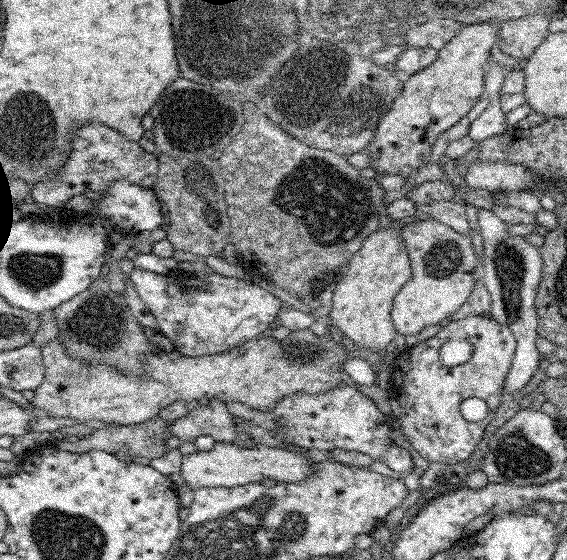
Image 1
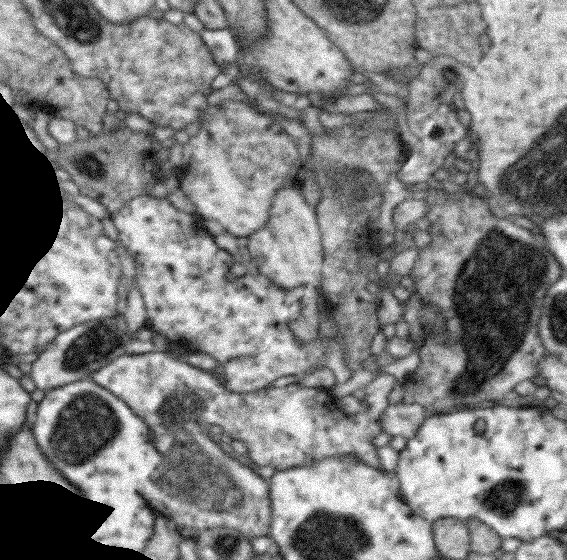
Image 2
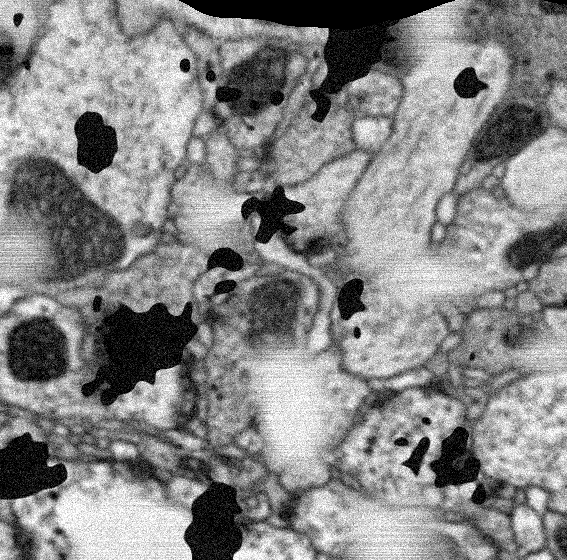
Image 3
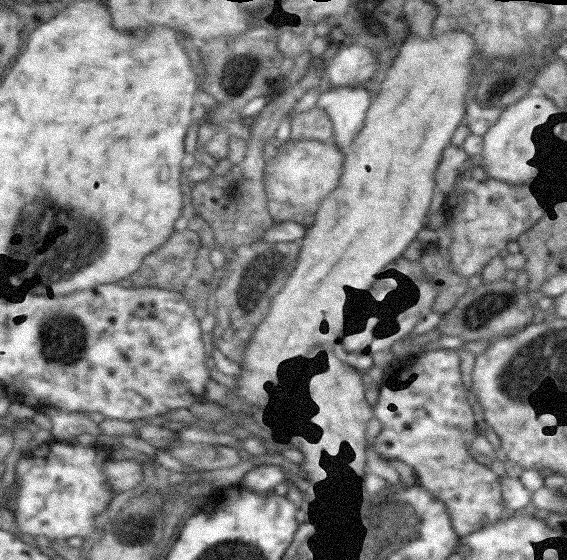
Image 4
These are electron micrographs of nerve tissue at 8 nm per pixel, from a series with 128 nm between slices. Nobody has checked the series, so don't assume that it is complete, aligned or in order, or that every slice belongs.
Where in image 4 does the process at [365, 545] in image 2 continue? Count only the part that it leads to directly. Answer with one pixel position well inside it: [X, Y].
[229, 549]

